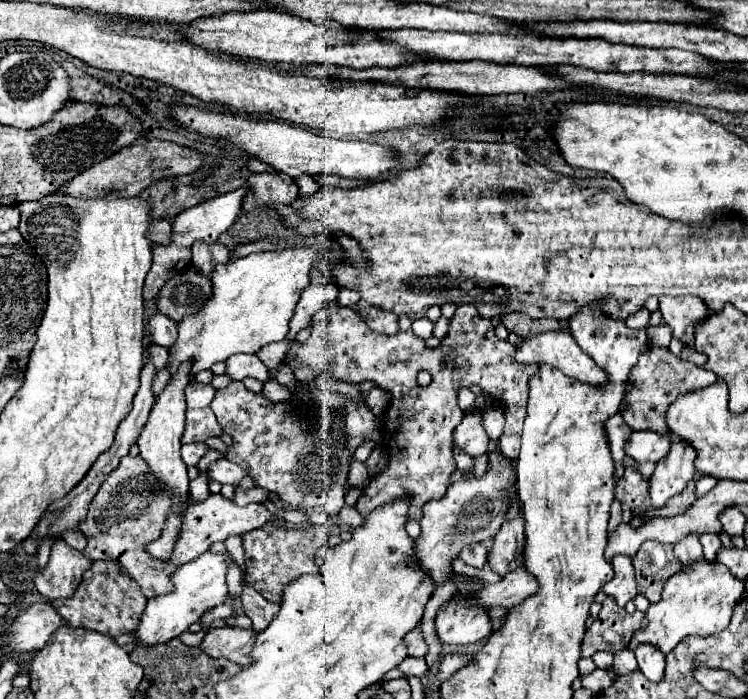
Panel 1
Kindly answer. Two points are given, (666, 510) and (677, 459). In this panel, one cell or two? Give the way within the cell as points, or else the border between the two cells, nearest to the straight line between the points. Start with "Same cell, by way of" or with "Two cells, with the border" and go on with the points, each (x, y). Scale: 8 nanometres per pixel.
Two cells, with the border (651, 507), (661, 508), (672, 496), (681, 494), (682, 490), (686, 488), (686, 484), (693, 480)

